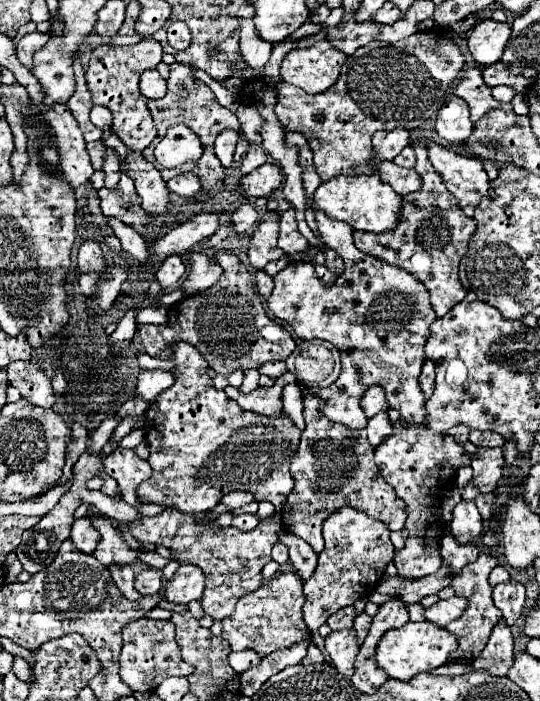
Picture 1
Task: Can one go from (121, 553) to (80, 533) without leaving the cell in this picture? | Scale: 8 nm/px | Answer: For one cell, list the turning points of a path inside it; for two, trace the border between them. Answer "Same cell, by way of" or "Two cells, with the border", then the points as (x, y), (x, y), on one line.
Two cells, with the border (88, 517), (91, 521), (91, 524), (97, 529), (97, 532), (99, 532), (100, 534), (99, 543), (97, 544), (96, 550), (93, 552), (93, 555)

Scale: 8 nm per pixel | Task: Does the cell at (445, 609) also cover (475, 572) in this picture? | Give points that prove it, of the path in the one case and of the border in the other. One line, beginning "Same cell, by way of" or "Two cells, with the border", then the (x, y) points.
Two cells, with the border (446, 628), (451, 622), (458, 620), (465, 611), (465, 608), (467, 608), (465, 598), (455, 596)

